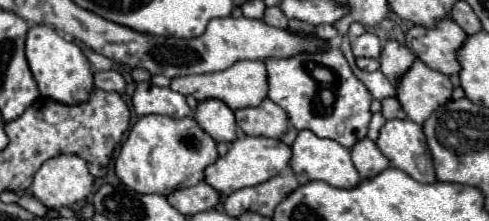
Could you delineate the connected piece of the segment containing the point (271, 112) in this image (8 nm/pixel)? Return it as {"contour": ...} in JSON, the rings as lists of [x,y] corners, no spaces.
{"contour":[[[265,99],[259,107],[237,109],[235,117],[239,129],[245,135],[255,135],[255,137],[263,135],[271,139],[281,139],[289,127],[287,113],[271,99]]]}

